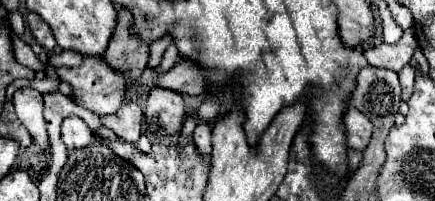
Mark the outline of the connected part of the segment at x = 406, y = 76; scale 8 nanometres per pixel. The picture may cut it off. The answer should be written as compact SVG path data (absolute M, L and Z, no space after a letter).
M406 65L400 71L400 85L402 85L402 99L408 101L414 91L414 67L412 65Z

